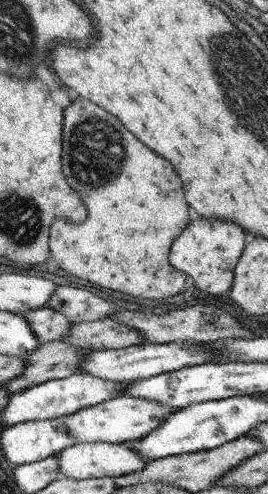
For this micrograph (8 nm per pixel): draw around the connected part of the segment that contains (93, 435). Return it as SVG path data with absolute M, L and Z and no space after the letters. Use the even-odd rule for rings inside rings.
M122 395L62 418L77 443L128 443L144 439L180 409L154 399Z

